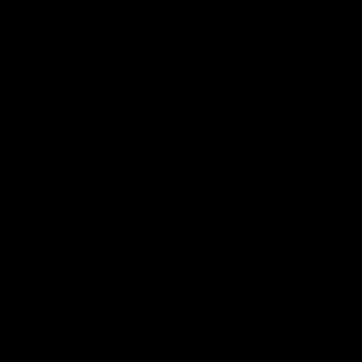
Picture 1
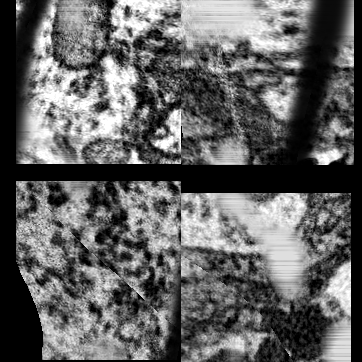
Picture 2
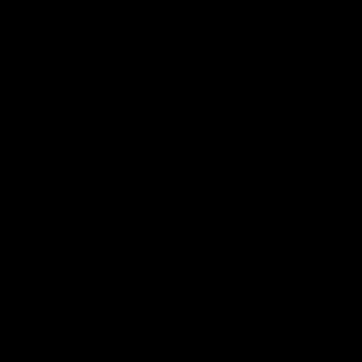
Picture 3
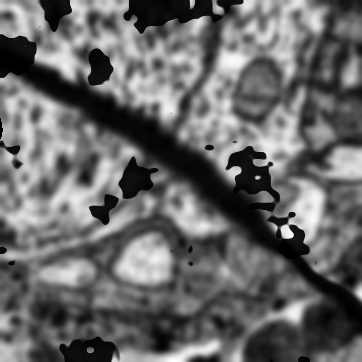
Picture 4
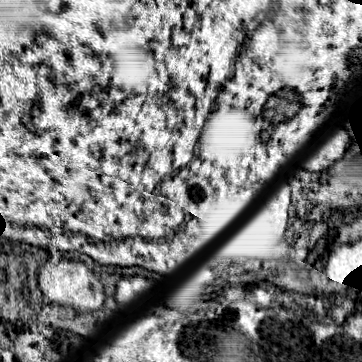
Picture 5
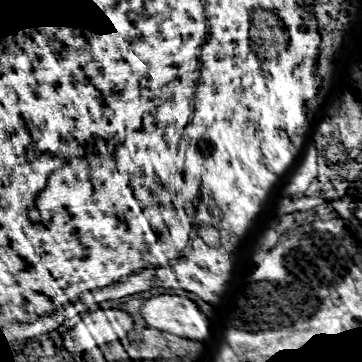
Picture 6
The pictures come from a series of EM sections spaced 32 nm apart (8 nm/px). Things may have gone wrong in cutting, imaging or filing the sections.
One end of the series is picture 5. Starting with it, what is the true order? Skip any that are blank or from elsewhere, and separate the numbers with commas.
5, 6, 4, 2

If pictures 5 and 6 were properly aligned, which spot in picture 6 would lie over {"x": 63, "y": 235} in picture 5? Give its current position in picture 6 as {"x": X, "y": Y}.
{"x": 66, "y": 307}

